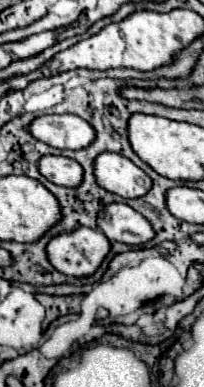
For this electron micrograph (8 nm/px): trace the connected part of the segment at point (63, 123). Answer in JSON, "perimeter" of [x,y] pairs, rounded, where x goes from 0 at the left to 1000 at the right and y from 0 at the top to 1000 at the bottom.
{"perimeter":[[[206,297],[147,318],[167,359],[275,385],[402,385],[471,354],[431,313],[382,297]]]}

